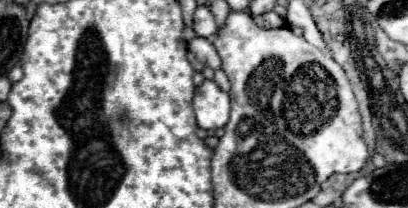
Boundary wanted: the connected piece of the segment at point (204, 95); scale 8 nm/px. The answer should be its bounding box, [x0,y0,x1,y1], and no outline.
[194,81,230,129]

